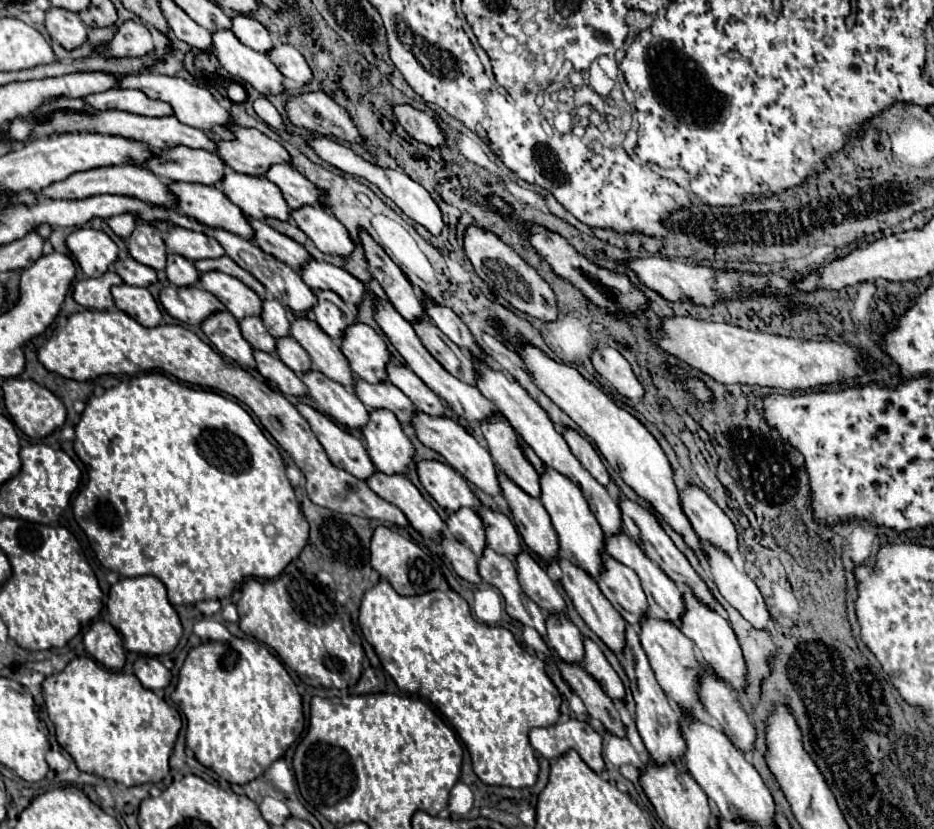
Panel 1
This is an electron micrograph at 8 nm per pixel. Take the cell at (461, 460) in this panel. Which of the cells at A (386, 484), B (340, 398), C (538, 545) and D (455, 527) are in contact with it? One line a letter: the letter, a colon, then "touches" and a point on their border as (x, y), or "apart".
A: apart
B: apart
C: touches (498, 482)
D: apart

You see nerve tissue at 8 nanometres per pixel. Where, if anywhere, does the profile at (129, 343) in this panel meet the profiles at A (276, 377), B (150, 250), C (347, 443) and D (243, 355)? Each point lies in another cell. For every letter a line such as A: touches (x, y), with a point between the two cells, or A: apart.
A: touches (276, 389)
B: apart
C: touches (323, 447)
D: touches (225, 357)

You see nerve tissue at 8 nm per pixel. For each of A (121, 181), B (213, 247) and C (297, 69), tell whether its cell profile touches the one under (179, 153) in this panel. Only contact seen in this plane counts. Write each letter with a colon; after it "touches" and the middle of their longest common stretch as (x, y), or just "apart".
A: touches (156, 175)
B: apart
C: apart

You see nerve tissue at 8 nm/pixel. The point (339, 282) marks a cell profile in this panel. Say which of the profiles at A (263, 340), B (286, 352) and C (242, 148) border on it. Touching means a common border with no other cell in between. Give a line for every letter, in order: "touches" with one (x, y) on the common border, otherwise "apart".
A: apart
B: apart
C: apart

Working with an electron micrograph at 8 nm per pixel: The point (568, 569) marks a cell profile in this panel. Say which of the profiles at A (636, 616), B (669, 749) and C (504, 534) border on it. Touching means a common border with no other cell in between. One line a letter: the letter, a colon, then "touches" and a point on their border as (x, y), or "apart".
A: touches (609, 601)
B: touches (624, 640)
C: apart

